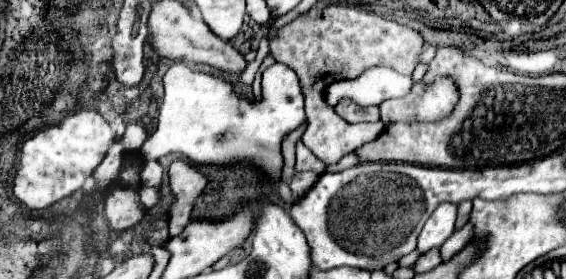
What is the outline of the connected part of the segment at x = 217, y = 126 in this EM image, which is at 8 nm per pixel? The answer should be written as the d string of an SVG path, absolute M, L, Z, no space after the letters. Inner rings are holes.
M182 61L172 63L164 75L164 89L166 93L158 109L156 131L140 149L144 159L160 159L164 155L178 153L192 165L226 167L244 161L264 173L270 185L280 183L284 165L282 141L290 131L306 123L304 95L294 69L284 63L270 65L262 75L260 101L238 93L232 81L192 71ZM222 157L232 161L222 165Z

